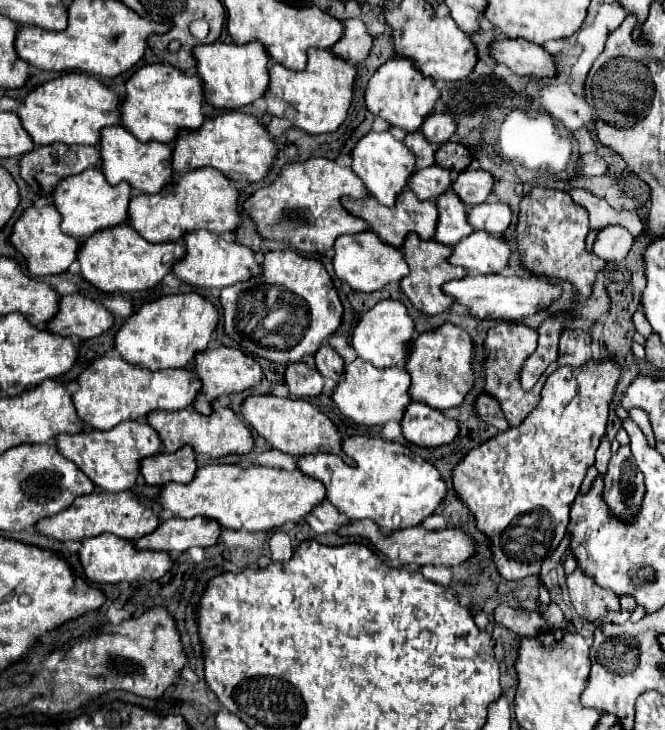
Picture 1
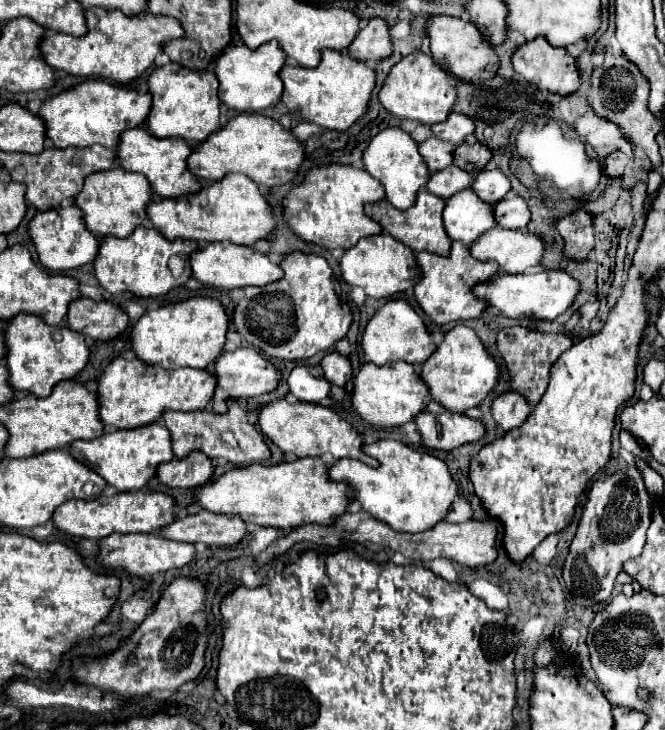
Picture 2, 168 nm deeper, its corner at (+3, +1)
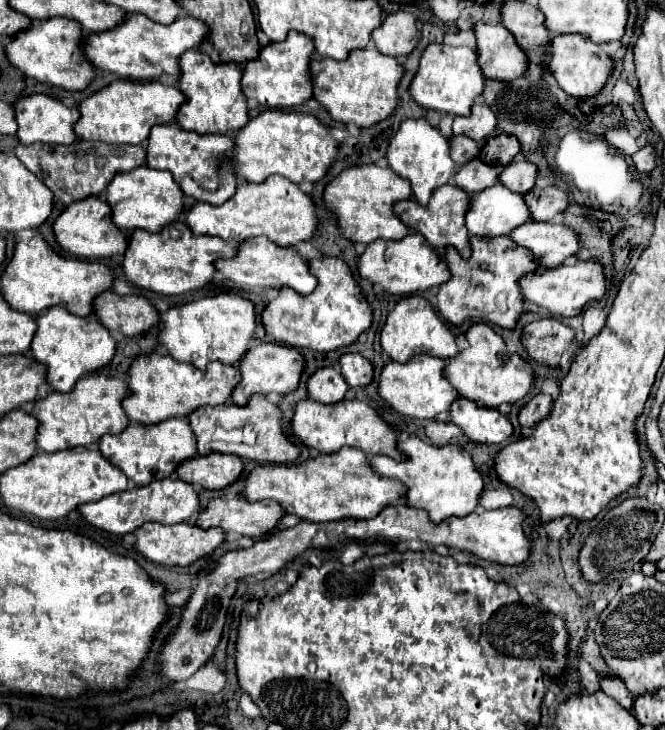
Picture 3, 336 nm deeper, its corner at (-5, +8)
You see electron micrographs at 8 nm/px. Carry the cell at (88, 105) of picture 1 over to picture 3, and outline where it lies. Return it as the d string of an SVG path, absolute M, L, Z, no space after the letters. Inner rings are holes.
M114 81L78 105L80 117L74 123L74 133L80 141L144 143L154 125L174 121L174 115L182 103L184 95L180 89L162 85L160 81Z

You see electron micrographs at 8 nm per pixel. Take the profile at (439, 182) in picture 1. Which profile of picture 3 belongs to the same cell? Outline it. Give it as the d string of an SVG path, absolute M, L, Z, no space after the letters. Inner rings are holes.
M480 159L476 161L468 161L468 165L462 165L456 171L456 177L452 179L452 183L460 189L464 189L466 193L478 193L494 183L498 183L498 173L500 167L492 167Z

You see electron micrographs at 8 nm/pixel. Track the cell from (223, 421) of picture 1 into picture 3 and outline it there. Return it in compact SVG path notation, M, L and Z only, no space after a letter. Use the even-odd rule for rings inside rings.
M252 395L244 407L224 403L218 407L200 407L188 415L188 423L198 441L198 453L208 455L212 451L232 453L256 463L290 463L300 455L300 449L288 441L280 425L278 405L266 401L264 395Z

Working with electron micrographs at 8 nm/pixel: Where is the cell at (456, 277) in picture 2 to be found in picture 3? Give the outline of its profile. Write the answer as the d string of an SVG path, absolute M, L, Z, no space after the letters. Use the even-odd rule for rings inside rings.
M472 237L472 257L462 259L456 249L446 247L444 261L452 273L452 277L442 283L438 289L438 311L440 315L460 325L468 317L486 319L506 329L514 329L520 313L522 313L522 295L518 289L518 279L530 271L538 271L532 255L518 247L510 237Z

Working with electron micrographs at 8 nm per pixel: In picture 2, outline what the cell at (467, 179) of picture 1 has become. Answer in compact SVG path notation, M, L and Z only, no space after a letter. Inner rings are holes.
M498 168L478 172L478 176L472 184L472 190L482 200L488 200L488 204L498 204L510 192L510 188L512 188L510 180Z

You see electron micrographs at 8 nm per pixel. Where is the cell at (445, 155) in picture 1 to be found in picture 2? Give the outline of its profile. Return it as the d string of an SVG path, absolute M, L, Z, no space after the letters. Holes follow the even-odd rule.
M480 142L476 144L462 144L456 148L456 160L454 164L466 172L480 172L484 170L484 166L490 162L492 158L492 150Z

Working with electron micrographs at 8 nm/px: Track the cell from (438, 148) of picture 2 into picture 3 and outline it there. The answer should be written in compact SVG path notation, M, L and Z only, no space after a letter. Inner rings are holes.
M464 135L448 137L448 143L450 143L452 161L454 161L458 167L464 165L466 161L478 157L478 153L480 153L480 145L478 145L476 141L472 141L470 137L464 137Z

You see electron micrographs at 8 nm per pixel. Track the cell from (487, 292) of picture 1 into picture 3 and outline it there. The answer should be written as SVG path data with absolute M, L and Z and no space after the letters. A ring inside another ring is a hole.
M576 261L574 265L560 265L558 269L542 269L520 277L518 281L522 297L556 317L574 317L584 305L592 299L600 299L604 295L604 269L594 261Z

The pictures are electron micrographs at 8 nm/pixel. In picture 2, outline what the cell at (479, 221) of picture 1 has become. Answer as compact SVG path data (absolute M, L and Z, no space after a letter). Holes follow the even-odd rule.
M508 196L496 204L496 220L500 220L500 228L526 228L530 222L530 208L524 198L520 196Z

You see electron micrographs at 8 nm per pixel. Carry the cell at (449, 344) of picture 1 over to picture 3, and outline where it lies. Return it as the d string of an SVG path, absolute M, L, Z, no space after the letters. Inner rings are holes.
M476 323L466 331L466 339L468 349L458 353L454 359L448 359L444 367L444 377L458 389L458 395L484 407L498 407L502 403L514 403L530 391L534 379L530 363L526 363L520 355L510 353L502 337L496 335L492 327Z

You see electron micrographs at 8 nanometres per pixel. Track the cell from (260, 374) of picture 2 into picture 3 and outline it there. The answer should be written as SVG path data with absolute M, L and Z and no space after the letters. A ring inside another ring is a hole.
M258 343L258 345L250 347L238 363L242 381L232 391L232 403L246 405L248 397L254 393L272 393L274 391L274 393L284 395L284 393L294 391L298 387L302 367L304 367L304 357L300 355L298 349L278 345L278 343Z

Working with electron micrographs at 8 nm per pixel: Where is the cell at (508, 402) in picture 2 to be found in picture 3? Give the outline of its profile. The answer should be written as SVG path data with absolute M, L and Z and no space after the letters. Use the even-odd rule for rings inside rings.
M538 393L534 395L518 413L518 421L522 429L532 429L538 421L542 421L552 409L552 397Z

